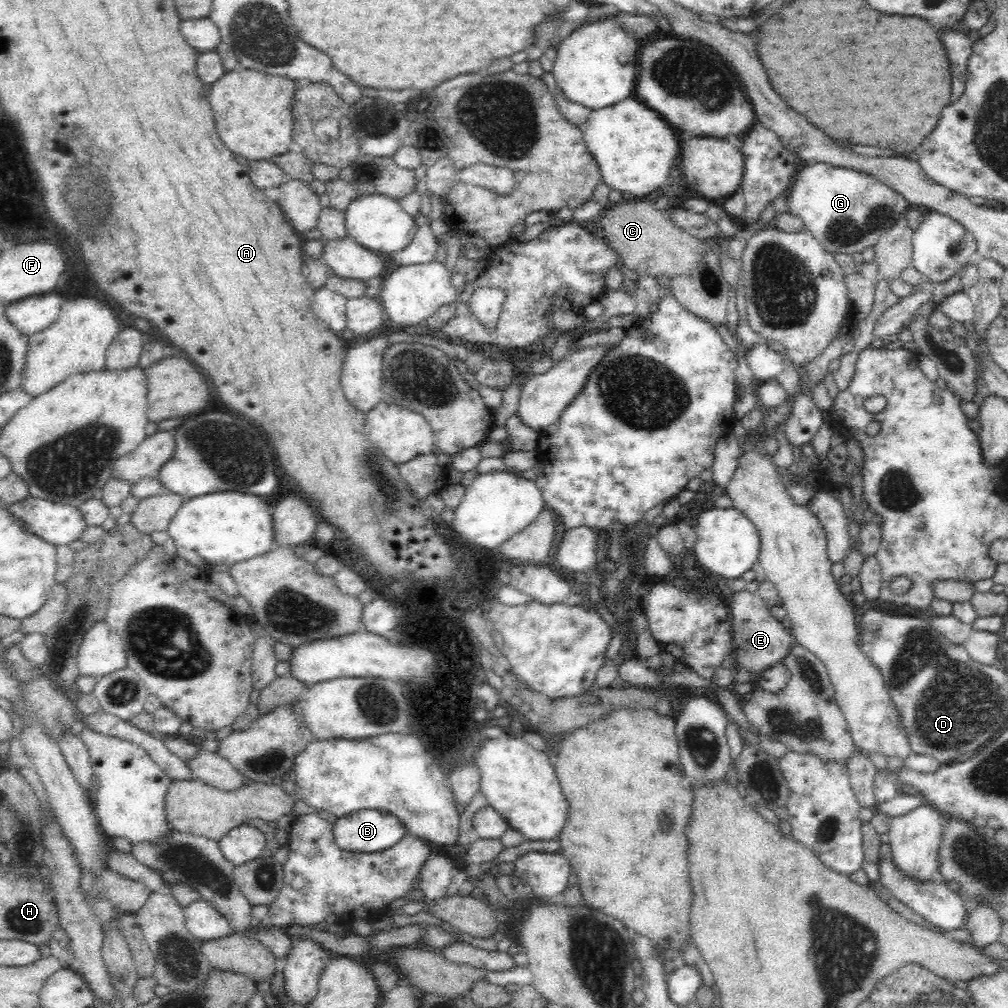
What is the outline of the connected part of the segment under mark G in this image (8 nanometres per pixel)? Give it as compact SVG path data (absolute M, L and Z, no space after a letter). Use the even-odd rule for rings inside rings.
M806 162L794 174L794 183L785 193L788 212L802 219L806 230L826 252L859 255L898 220L911 204L898 192L873 176L851 168Z

